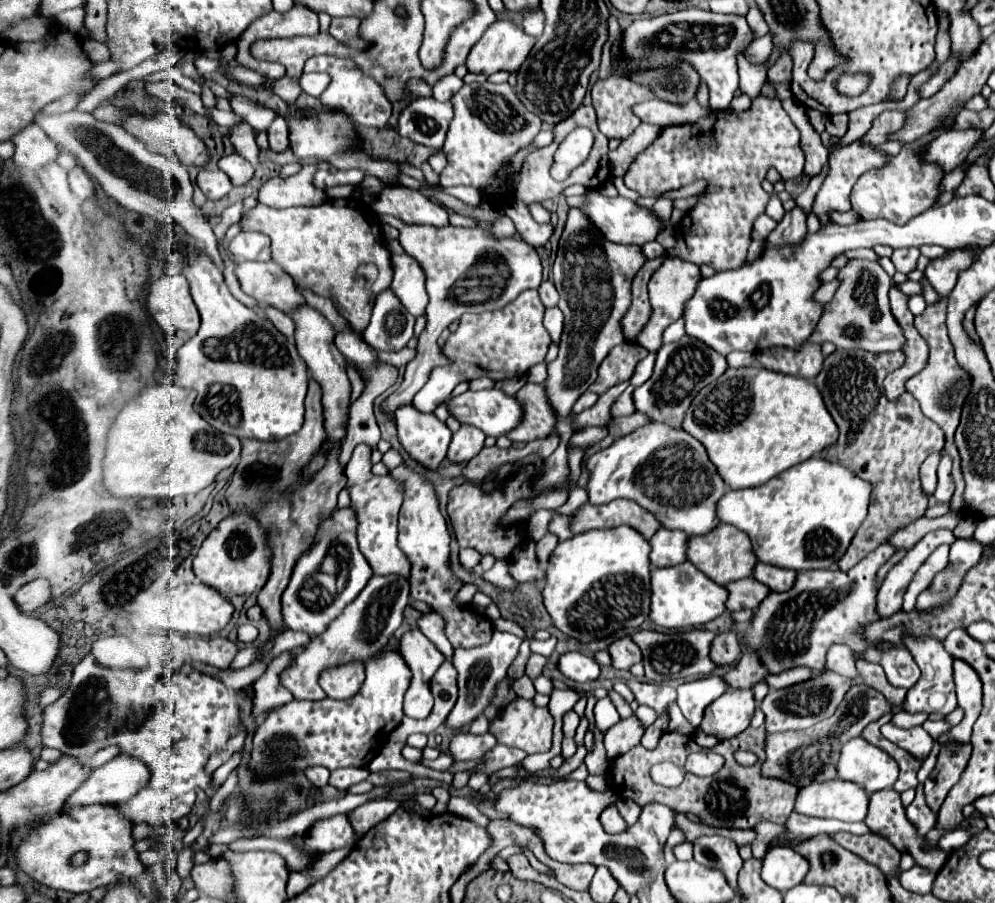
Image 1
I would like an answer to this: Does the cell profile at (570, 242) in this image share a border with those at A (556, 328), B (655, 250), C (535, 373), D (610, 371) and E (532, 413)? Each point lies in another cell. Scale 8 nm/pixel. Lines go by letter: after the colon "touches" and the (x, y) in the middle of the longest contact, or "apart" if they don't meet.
A: touches (563, 323)
B: touches (643, 253)
C: touches (546, 373)
D: touches (603, 360)
E: touches (549, 403)

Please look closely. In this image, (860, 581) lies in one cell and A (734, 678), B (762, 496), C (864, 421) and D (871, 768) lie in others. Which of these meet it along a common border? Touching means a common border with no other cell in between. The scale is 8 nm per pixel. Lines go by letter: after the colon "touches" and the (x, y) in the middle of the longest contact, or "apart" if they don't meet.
A: touches (760, 659)
B: touches (816, 569)
C: touches (865, 556)
D: apart

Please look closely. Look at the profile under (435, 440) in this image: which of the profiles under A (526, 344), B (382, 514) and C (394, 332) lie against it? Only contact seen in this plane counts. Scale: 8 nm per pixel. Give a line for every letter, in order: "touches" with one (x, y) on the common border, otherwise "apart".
A: touches (421, 411)
B: apart
C: apart

